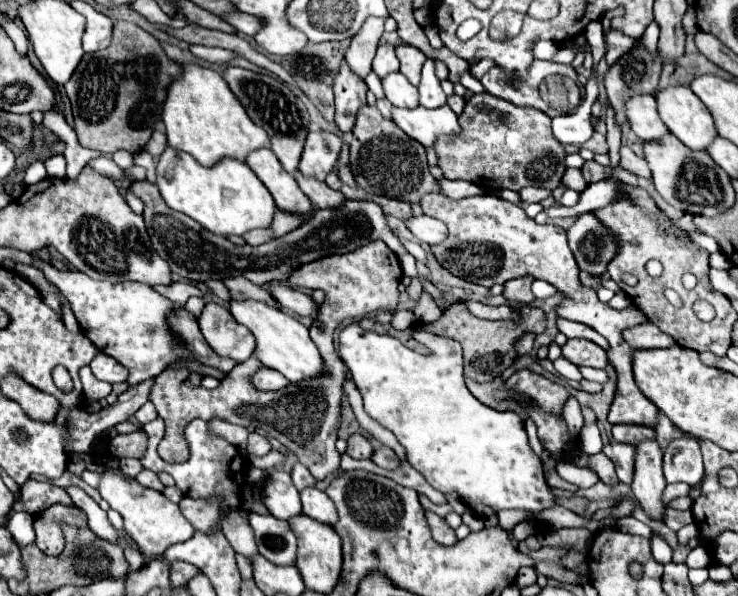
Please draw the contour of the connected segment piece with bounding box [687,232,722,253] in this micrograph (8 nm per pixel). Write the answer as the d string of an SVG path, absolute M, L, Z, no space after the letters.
M688 232L687 236L691 242L706 249L707 251L709 251L709 253L710 251L714 251L714 253L722 253L720 246L718 246L715 240L713 240L709 236L695 232Z

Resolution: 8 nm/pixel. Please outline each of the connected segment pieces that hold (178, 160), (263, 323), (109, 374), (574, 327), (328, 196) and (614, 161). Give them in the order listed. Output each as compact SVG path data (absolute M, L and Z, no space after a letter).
M166 148L158 158L156 178L166 204L172 210L188 214L212 234L244 236L250 230L268 228L274 220L276 204L272 194L244 162L226 158L212 168L204 168L190 154Z
M232 300L230 312L240 324L250 328L250 332L256 336L256 354L266 368L278 370L292 384L298 384L302 380L310 380L310 378L318 378L318 376L326 374L326 370L324 370L326 364L324 364L318 348L310 340L308 328L304 324L300 324L294 316L290 316L282 310L274 310L274 308L266 306L264 302L256 302L256 300L246 300L246 302L234 302Z
M102 352L94 358L94 362L90 362L90 368L96 378L106 380L110 384L128 382L128 376L130 376L130 370L126 366L122 366L118 360L114 360L112 356L102 354Z
M558 318L558 330L560 330L566 338L584 338L584 340L596 342L598 346L602 346L602 348L606 350L606 338L602 338L594 328L590 328L590 326L586 326L586 324Z
M296 172L294 178L296 178L298 186L302 188L302 192L310 198L310 202L312 202L316 208L334 210L334 208L342 206L342 202L346 202L346 198L342 196L342 192L328 188L324 182L320 182L320 180L316 180L316 178L306 178L306 176L302 176L300 172Z
M608 106L606 110L606 126L608 126L608 156L610 156L610 168L616 168L618 166L618 158L620 158L620 130L616 128L616 120L614 120L614 114L612 114L612 108Z

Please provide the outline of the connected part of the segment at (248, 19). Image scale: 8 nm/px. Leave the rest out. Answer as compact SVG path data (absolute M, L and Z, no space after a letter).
M242 12L228 14L224 20L230 22L238 32L244 32L244 34L248 34L248 36L254 36L254 34L258 32L258 28L262 28L262 20L260 20L260 18L254 18L254 16L242 14Z

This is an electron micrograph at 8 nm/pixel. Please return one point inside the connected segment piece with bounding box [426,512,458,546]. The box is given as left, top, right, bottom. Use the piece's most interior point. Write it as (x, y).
(441, 532)

